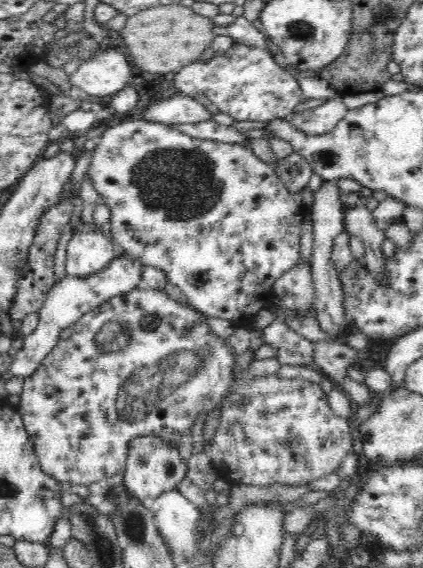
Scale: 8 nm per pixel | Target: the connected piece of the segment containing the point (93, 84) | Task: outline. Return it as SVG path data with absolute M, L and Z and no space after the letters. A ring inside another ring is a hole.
M116 47L100 50L82 61L76 71L67 77L71 86L99 97L112 96L134 80L128 60Z

